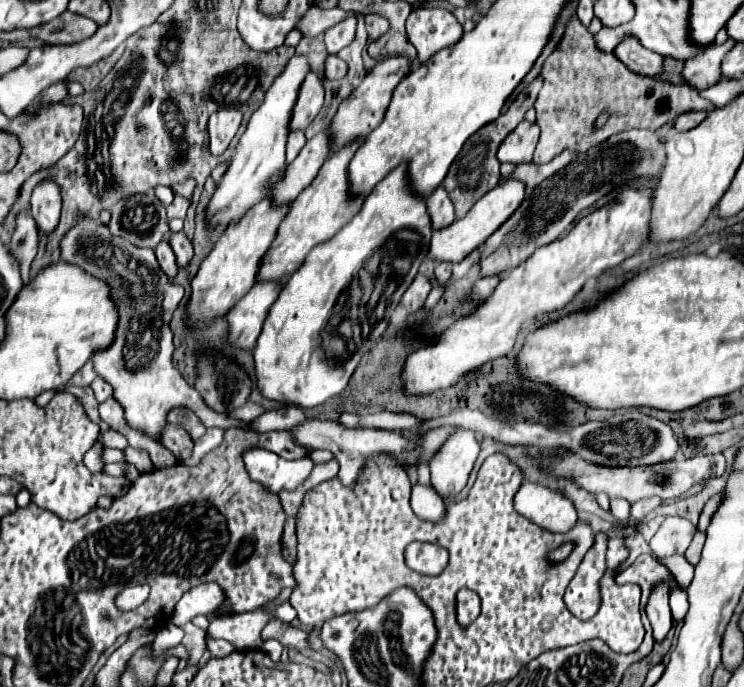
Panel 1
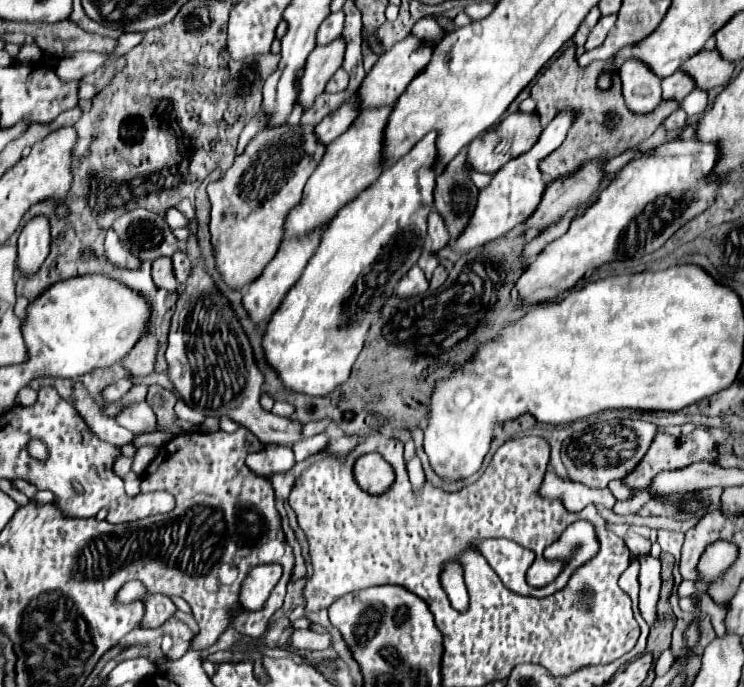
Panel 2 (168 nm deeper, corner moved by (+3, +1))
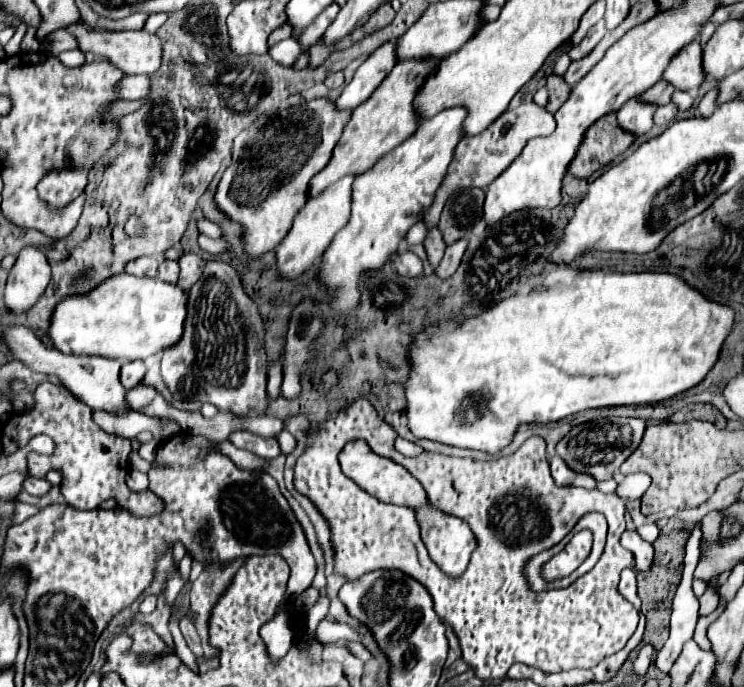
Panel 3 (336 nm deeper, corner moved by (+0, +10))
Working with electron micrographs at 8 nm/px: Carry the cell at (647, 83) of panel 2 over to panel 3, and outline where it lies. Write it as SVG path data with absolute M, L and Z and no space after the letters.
M632 97L630 101L626 101L620 111L618 111L618 125L630 133L634 133L636 137L648 133L654 125L652 117L656 113L658 105L652 105L648 101L642 101L640 97Z

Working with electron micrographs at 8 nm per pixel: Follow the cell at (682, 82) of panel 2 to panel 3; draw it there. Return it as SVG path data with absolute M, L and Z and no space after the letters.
M660 79L656 85L652 85L652 89L642 93L642 99L644 101L652 101L656 105L666 105L666 103L670 103L672 93L674 93L674 87L668 81Z

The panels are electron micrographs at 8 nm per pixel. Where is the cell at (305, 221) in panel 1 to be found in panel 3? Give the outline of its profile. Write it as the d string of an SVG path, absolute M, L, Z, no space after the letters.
M414 61L412 65L396 63L396 67L386 75L386 79L372 93L372 97L352 111L352 117L346 123L338 145L334 147L332 159L320 173L316 173L316 177L312 177L308 197L320 195L326 187L330 187L332 183L336 183L346 175L356 177L372 169L380 157L396 149L402 141L406 141L412 135L414 129L418 129L418 117L414 113L412 101L416 91L424 83L426 75L430 75L434 67L436 67L434 61Z

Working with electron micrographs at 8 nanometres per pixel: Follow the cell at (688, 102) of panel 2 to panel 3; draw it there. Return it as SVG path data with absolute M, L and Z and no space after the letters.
M674 91L672 101L680 107L680 111L690 111L692 105L694 105L694 97L690 93L686 93L686 91Z

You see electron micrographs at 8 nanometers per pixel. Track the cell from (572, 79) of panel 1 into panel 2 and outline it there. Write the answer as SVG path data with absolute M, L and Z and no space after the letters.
M571 46L555 62L551 62L551 66L541 74L541 78L537 78L537 84L533 84L531 88L531 98L535 98L537 102L537 114L543 128L561 112L561 108L579 108L579 114L561 148L541 162L541 172L551 180L575 174L585 162L611 160L621 152L635 148L639 142L649 138L661 124L657 122L657 114L641 116L627 110L621 94L619 76L613 80L611 90L599 90L597 76L603 66L605 62L593 62L587 68L579 68L575 60L575 46Z

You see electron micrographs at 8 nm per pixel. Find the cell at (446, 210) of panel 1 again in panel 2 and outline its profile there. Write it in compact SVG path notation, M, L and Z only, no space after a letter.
M437 212L429 214L429 228L427 228L427 236L431 242L431 250L439 252L441 248L445 248L449 244L449 232L443 224L443 218Z

